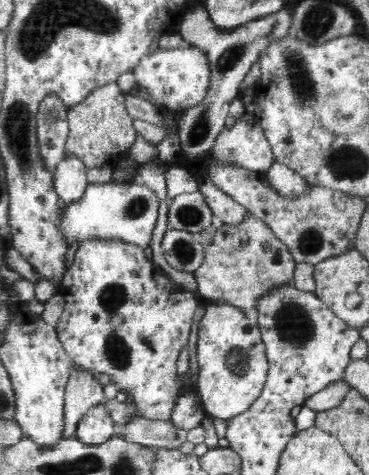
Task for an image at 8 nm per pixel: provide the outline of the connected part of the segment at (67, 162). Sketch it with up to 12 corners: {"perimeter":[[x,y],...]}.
{"perimeter":[[74,155],[58,163],[54,191],[65,205],[82,199],[86,168]]}

